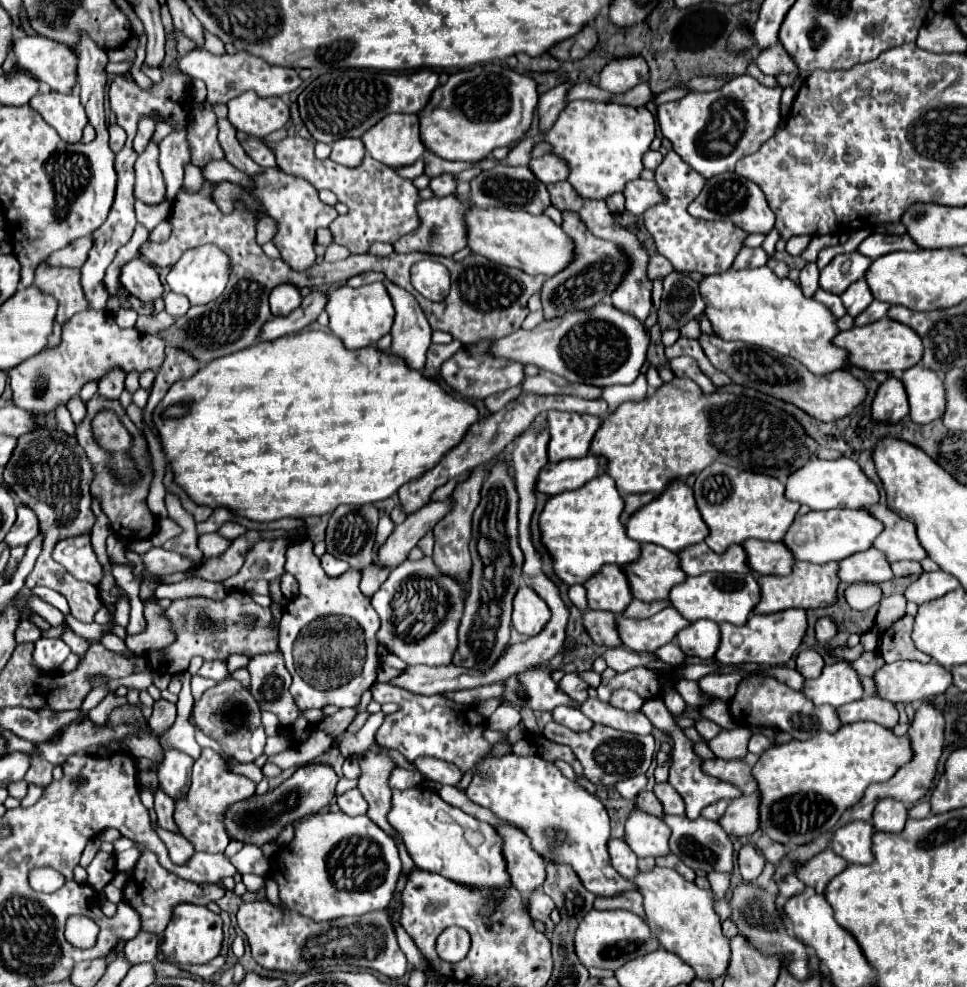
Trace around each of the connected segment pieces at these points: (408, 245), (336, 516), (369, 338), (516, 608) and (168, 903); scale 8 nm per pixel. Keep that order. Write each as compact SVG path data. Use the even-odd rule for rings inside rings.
M455 194L447 198L431 198L421 200L417 204L417 216L419 216L419 228L411 234L405 234L399 238L393 246L395 252L427 252L427 254L441 254L441 256L453 256L457 250L467 246L467 226L463 226L463 214L467 212L471 204L459 202Z
M373 504L363 506L339 506L329 518L327 532L325 532L325 544L327 552L333 554L339 560L349 562L351 568L363 570L373 562L373 548L375 548L375 530L377 530L379 512Z
M381 282L359 286L359 288L349 288L341 286L335 292L331 292L329 302L327 302L327 312L329 312L329 328L331 332L343 340L343 344L351 350L355 348L365 348L373 346L381 336L389 334L395 318L393 302Z
M521 586L513 598L513 626L523 636L535 636L543 630L551 612L547 604L531 590L529 586Z
M141 852L139 862L133 868L133 874L129 876L125 888L123 888L123 900L139 914L141 918L141 930L159 936L159 950L157 950L157 958L161 962L167 962L161 954L161 944L163 944L163 930L171 918L171 910L173 906L177 906L179 902L194 903L197 905L207 905L222 898L225 890L218 884L199 885L189 880L183 880L171 872L167 872L159 862L157 856L152 852Z

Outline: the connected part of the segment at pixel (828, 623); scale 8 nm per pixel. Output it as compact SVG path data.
M819 618L817 620L817 626L815 626L815 632L817 632L817 640L821 644L825 644L827 640L831 640L835 634L837 634L837 622L833 618Z

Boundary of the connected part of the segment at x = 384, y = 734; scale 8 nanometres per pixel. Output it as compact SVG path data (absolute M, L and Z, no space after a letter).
M376 682L372 686L372 697L376 702L399 704L399 710L387 714L375 734L379 746L399 750L409 762L411 758L427 754L455 764L461 772L471 770L473 780L465 792L469 800L489 808L499 820L521 830L531 840L531 848L547 862L571 866L589 892L607 896L635 890L633 882L619 878L609 862L609 816L605 806L577 780L565 778L553 762L547 762L537 754L493 756L493 746L483 738L487 718L481 716L475 706L455 704L445 694L421 696Z

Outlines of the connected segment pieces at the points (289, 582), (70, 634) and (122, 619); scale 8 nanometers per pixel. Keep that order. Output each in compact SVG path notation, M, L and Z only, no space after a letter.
M285 574L281 578L281 590L283 590L285 598L293 598L297 594L297 580L291 574Z
M65 628L65 632L63 632L63 636L61 636L61 640L69 646L71 652L75 652L75 654L79 654L81 658L83 658L83 654L85 654L85 650L87 650L87 646L89 646L89 642L85 640L85 638L81 638L81 636L77 636L71 628Z
M121 594L117 600L117 610L115 610L115 624L127 626L130 618L131 606L129 606L129 596Z

